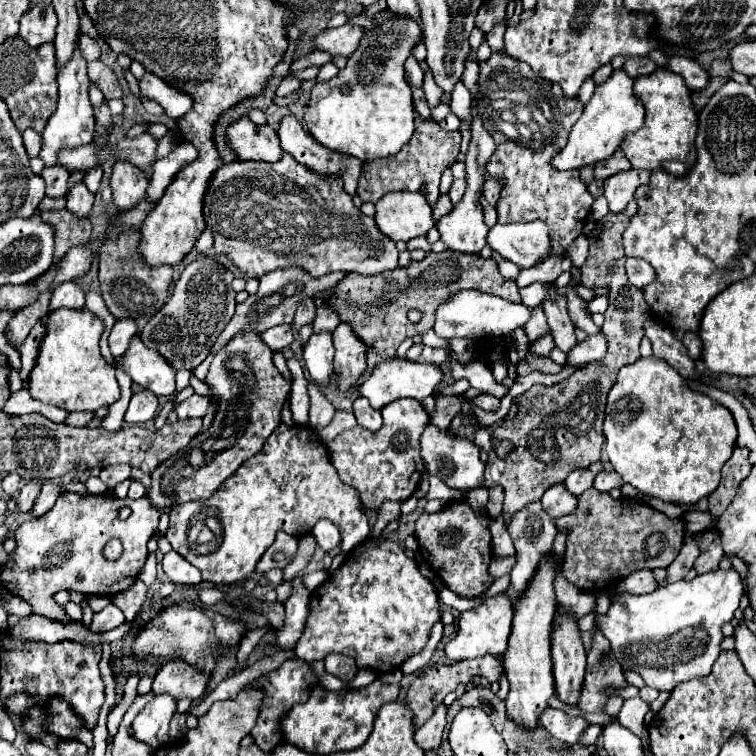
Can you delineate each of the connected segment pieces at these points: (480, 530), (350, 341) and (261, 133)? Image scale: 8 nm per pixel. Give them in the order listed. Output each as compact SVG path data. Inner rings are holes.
M465 499L451 501L439 513L423 513L417 519L415 535L423 555L431 557L441 581L459 597L481 597L493 583L493 577L489 575L489 563L493 559L489 523L491 517L487 513L475 513Z
M341 323L333 331L333 345L333 373L338 377L337 389L347 391L367 369L367 347L357 339L357 335L353 335L349 323Z
M247 117L227 129L227 141L243 161L273 163L285 153L279 145L275 129L269 125L255 125Z

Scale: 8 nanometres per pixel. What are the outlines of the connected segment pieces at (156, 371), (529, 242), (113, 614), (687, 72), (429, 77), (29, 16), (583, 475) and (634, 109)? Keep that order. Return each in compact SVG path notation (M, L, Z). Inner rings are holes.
M135 335L127 353L119 359L125 371L133 377L137 385L153 391L157 397L175 395L175 371L157 355L157 351L147 349Z
M541 221L495 225L489 229L489 247L499 251L503 259L513 261L521 269L533 267L535 263L551 255L549 227Z
M107 605L103 611L93 615L93 623L91 623L91 631L93 633L103 633L105 629L115 629L125 621L123 611L117 605Z
M671 57L667 69L681 75L691 91L701 91L709 85L709 73L697 61L683 59L683 57Z
M427 69L425 71L425 81L423 81L423 89L425 89L425 95L427 95L427 103L429 103L429 107L435 107L437 103L439 103L439 99L441 99L441 89L439 89L439 85L433 81L433 73Z
M35 5L21 17L21 37L29 47L39 47L55 39L57 15L51 5Z
M583 469L583 471L573 471L569 473L569 477L565 479L565 487L569 491L573 491L573 495L581 495L585 489L589 489L593 485L595 475L589 473L588 469Z
M623 69L613 71L605 83L595 87L591 101L585 105L583 115L579 117L579 121L573 125L569 133L569 143L561 153L553 157L553 167L559 171L581 169L589 163L597 163L611 157L613 151L625 139L625 135L643 127L643 119L645 119L643 113L645 107L633 93L633 77L629 77Z

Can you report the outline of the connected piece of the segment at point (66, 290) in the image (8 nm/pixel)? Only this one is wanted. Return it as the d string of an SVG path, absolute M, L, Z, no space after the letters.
M65 281L53 291L49 311L57 311L57 309L63 309L63 307L65 309L83 309L85 307L85 293L73 281Z

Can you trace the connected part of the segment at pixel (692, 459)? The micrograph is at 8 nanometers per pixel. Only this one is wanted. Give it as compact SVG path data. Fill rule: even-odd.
M655 355L639 357L635 363L621 367L617 383L611 387L607 397L603 431L609 461L625 483L649 497L659 497L667 503L681 501L685 505L695 505L717 489L721 467L731 457L737 441L737 427L731 411L707 395L693 391L665 359Z

